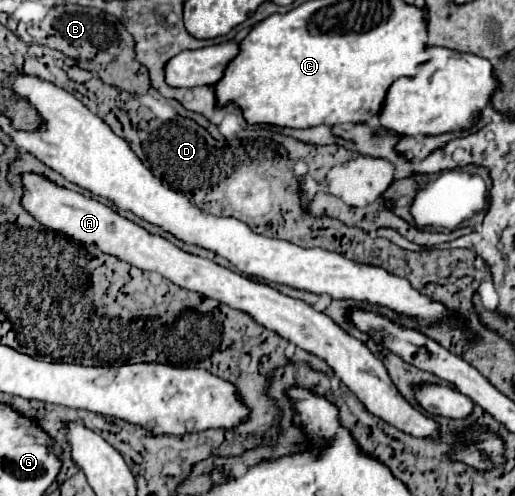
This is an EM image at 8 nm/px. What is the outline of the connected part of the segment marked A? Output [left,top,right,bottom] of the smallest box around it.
[20,172,438,436]

